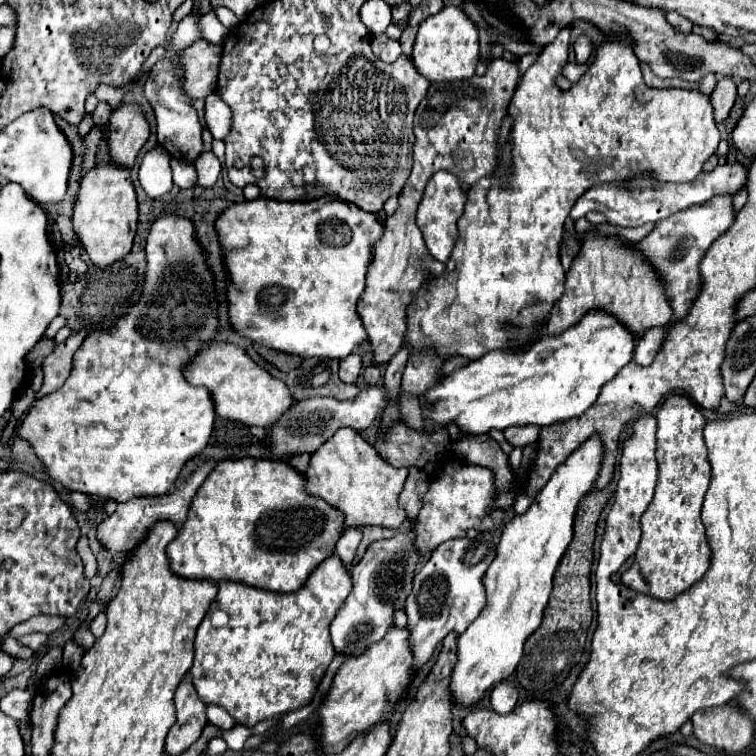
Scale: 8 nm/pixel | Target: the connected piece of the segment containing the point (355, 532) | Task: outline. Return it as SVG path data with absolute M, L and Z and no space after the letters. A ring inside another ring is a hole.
M346 529L340 541L336 543L336 555L344 561L344 565L350 565L354 559L354 551L362 539L362 529Z

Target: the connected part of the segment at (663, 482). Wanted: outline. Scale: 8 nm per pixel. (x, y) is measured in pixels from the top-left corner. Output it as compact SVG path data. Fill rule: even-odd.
M672 395L660 405L658 413L658 447L656 447L656 459L658 459L658 485L652 503L640 517L640 529L642 537L634 555L632 565L622 573L622 583L638 593L652 595L662 601L670 601L682 591L690 589L696 581L704 577L710 565L710 545L706 537L706 529L700 517L702 501L706 495L706 489L710 485L710 465L708 465L708 455L706 455L706 443L702 437L702 429L706 425L704 415L700 409L684 395Z

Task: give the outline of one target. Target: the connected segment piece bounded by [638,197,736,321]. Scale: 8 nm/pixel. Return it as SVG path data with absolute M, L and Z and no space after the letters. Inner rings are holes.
M712 197L712 201L686 209L684 213L676 213L676 217L658 221L652 233L638 243L642 253L664 275L662 279L668 285L668 299L674 311L672 317L676 317L676 321L684 317L684 313L688 313L700 289L700 269L698 269L700 259L716 241L716 237L720 237L732 225L734 217L736 217L734 197Z

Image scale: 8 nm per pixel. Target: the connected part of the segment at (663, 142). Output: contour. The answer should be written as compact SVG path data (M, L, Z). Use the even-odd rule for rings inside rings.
M566 25L558 33L558 37L544 47L544 51L540 53L536 63L528 67L528 71L522 75L522 79L518 81L518 85L516 85L516 89L512 93L512 99L510 99L510 105L508 105L508 117L512 119L512 129L510 129L510 153L512 153L512 159L510 159L510 165L508 165L506 179L490 175L490 177L484 177L478 185L470 187L464 215L458 221L460 237L456 241L456 247L454 247L448 263L446 263L444 273L440 277L436 277L432 283L422 285L422 289L418 291L418 297L414 297L414 301L408 307L406 343L410 345L412 351L424 349L424 347L436 347L438 355L442 355L442 357L464 355L468 359L478 359L478 357L486 355L488 351L508 349L508 341L510 341L510 349L526 345L528 343L528 333L532 333L536 323L546 319L552 305L564 293L564 269L562 269L562 263L560 263L560 239L562 239L562 231L564 231L564 221L566 221L572 205L576 203L576 199L584 191L588 191L592 185L606 183L606 181L626 181L632 175L642 173L644 169L652 169L652 173L656 173L656 177L660 181L680 181L680 183L692 181L702 171L702 165L716 153L718 143L720 143L720 131L718 131L718 125L716 125L716 119L714 119L714 109L712 109L710 97L700 93L700 91L688 91L688 89L652 89L652 87L648 87L644 83L644 79L642 79L642 73L640 73L640 61L634 55L634 45L636 43L632 41L632 37L626 37L626 39L616 37L614 39L614 37L606 35L606 39L600 45L596 45L596 55L594 55L594 61L590 63L588 71L576 83L572 83L572 87L568 91L560 89L556 85L556 79L562 77L562 69L568 63L570 35L572 35L572 29L570 29L570 25ZM506 321L510 321L514 325L520 325L524 329L520 329L516 335L508 335L508 333L500 331L500 325L506 323Z

